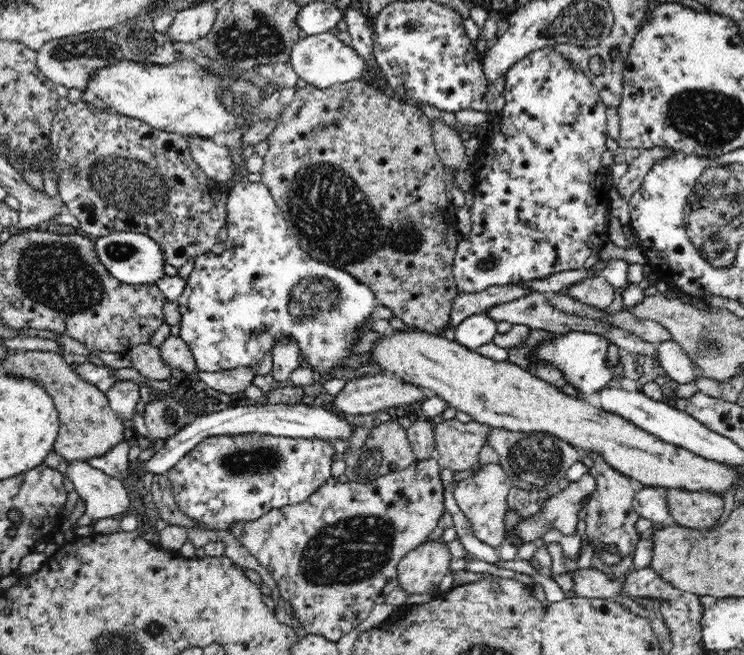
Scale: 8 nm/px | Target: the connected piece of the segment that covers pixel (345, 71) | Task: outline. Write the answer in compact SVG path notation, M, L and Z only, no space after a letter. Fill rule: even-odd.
M329 32L298 39L292 47L289 63L299 78L319 90L328 89L335 84L362 80L361 77L367 70L365 60L351 46L342 43L335 34Z

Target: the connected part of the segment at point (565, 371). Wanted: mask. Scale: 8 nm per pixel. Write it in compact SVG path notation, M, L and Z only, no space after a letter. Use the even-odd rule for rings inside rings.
M568 332L562 335L550 333L549 338L541 340L526 355L527 370L533 372L540 365L550 365L561 372L565 382L578 389L579 398L585 398L608 386L608 383L616 378L615 366L609 365L608 361L608 343L608 339L593 333Z

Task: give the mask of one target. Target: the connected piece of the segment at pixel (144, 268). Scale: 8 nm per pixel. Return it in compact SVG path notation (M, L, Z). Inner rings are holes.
M121 232L120 234L98 237L94 241L94 251L100 263L104 265L111 275L123 285L152 284L156 278L165 275L166 266L162 249L156 241L146 235L135 232Z

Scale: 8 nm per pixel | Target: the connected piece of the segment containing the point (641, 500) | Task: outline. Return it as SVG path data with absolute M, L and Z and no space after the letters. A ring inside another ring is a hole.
M644 487L638 491L634 495L632 508L638 516L648 518L648 520L651 520L654 524L671 522L671 514L666 499L664 497L662 498L656 487Z

